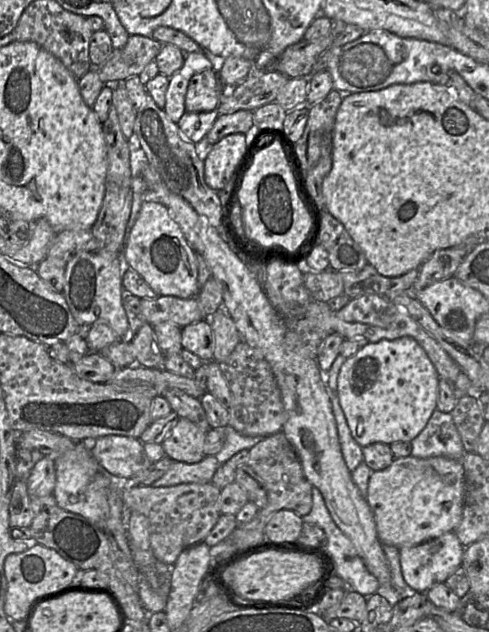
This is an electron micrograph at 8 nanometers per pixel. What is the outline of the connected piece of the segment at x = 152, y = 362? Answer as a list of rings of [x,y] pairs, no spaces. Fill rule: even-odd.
[[[144,323],[134,335],[129,335],[129,342],[135,350],[136,364],[165,370],[165,355],[159,348],[152,325]]]

